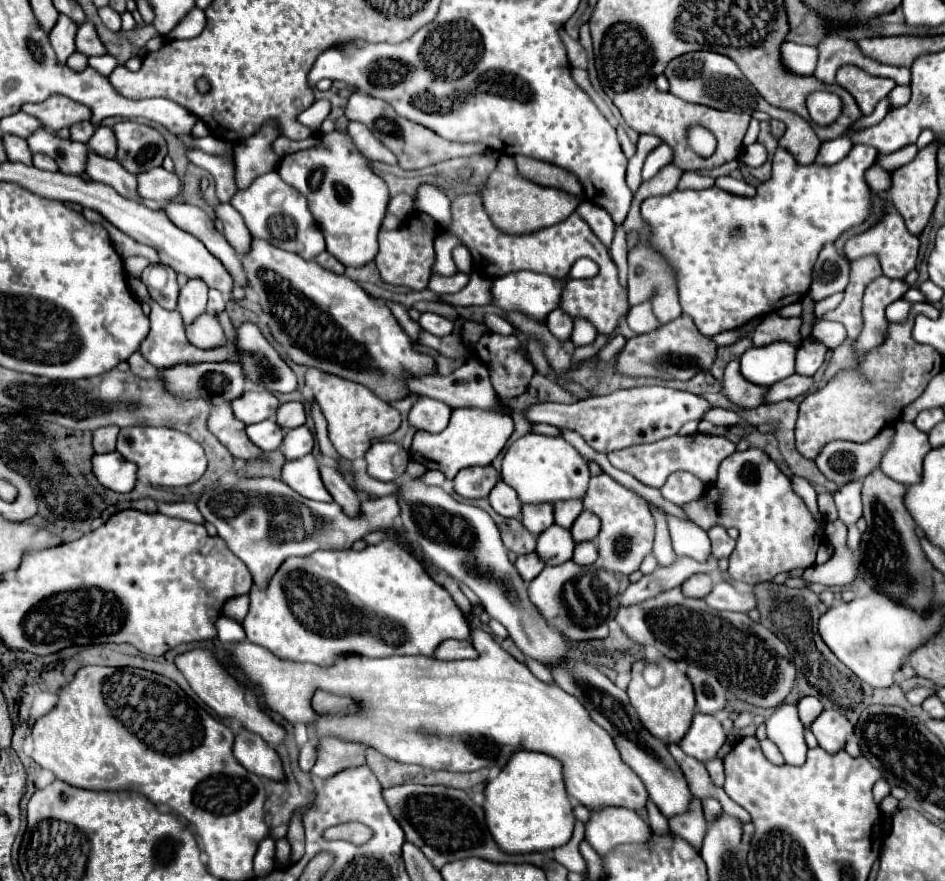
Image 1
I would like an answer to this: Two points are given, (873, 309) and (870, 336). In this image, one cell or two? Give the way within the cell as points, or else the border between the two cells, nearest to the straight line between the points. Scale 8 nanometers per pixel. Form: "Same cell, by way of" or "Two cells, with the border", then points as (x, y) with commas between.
Same cell, by way of (872, 323)

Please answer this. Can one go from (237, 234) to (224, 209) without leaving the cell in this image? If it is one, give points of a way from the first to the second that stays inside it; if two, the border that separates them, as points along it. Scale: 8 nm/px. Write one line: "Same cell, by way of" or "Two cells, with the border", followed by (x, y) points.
Same cell, by way of (237, 229)

